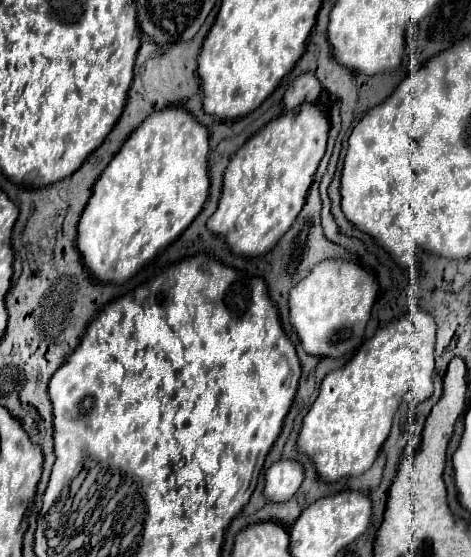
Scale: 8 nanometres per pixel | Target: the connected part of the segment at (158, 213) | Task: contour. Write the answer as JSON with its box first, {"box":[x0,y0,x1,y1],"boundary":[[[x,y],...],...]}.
{"box":[78,106,210,284],"boundary":[[[176,106],[152,112],[124,142],[94,184],[92,196],[78,224],[78,250],[94,278],[122,284],[156,252],[170,246],[200,214],[210,188],[208,178],[208,128]]]}

